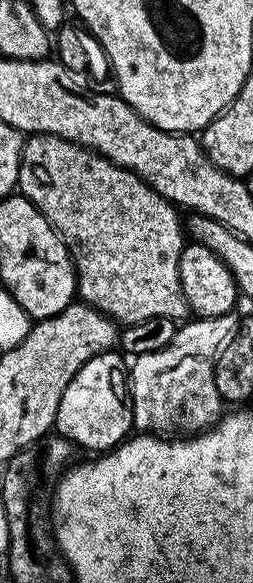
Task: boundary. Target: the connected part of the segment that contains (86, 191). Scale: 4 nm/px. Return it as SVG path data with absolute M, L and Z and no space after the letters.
M32 134L25 139L20 155L18 192L50 221L64 239L76 267L76 291L83 303L120 326L146 322L146 318L155 316L180 322L189 315L180 281L180 255L186 243L182 220L180 224L176 217L177 209L142 177L135 176L128 168L110 163L91 148L83 148L81 144L61 136Z

